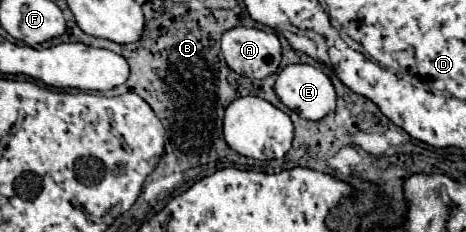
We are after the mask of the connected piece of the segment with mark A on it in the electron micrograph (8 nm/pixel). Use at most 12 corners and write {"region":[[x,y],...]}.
{"region":[[232,28],[222,54],[236,74],[266,78],[278,70],[274,32]]}

